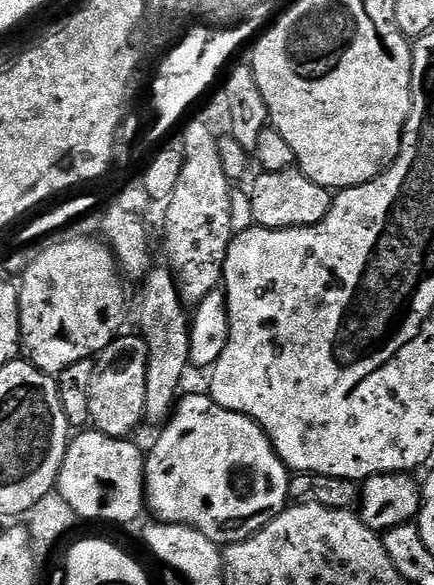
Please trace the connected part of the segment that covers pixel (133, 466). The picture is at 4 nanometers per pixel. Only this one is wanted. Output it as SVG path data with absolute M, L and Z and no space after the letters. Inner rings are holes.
M83 429L70 440L59 470L57 494L80 520L104 519L131 523L145 511L144 452L130 438L114 439L94 429Z

